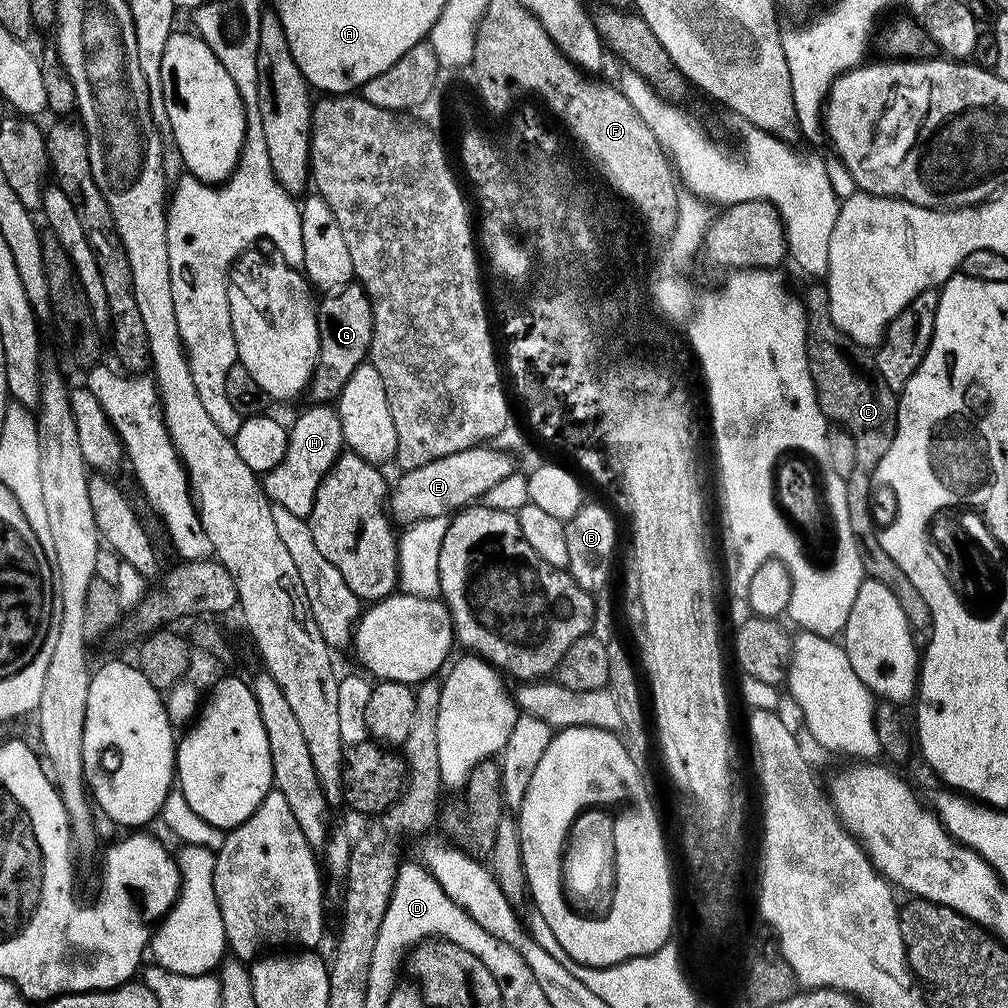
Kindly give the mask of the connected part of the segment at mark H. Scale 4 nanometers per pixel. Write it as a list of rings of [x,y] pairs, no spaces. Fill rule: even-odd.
[[[313,403],[288,428],[288,445],[286,454],[274,470],[263,473],[262,487],[272,504],[282,506],[303,518],[312,513],[314,494],[318,494],[318,486],[322,478],[332,468],[332,463],[340,456],[345,447],[340,416],[335,407]]]

